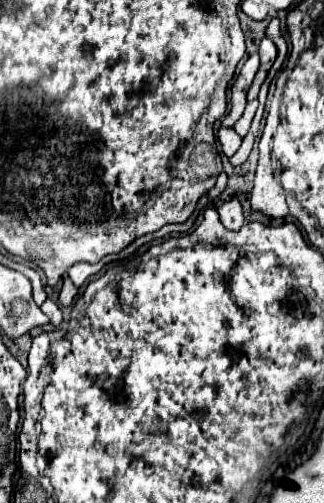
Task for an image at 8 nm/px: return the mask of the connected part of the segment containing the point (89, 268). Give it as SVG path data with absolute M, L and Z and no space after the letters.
M99 261L99 263L75 263L71 269L69 269L69 279L77 285L77 287L81 287L89 277L93 277L103 265L105 265L107 261Z

